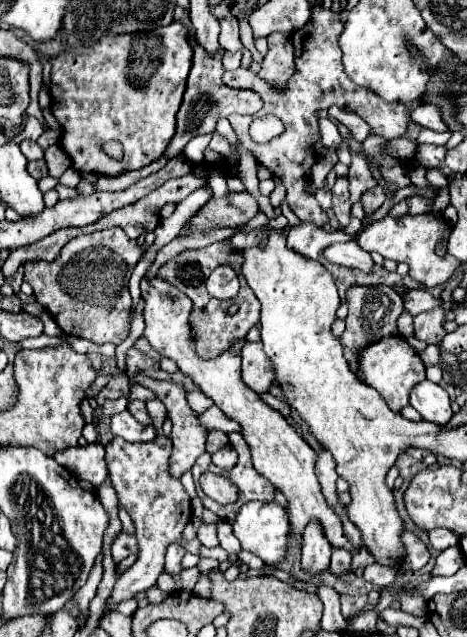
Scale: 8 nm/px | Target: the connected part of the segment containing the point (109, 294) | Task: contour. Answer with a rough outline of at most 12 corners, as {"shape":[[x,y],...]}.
{"shape":[[106,229],[24,265],[64,333],[120,345],[136,239]]}

